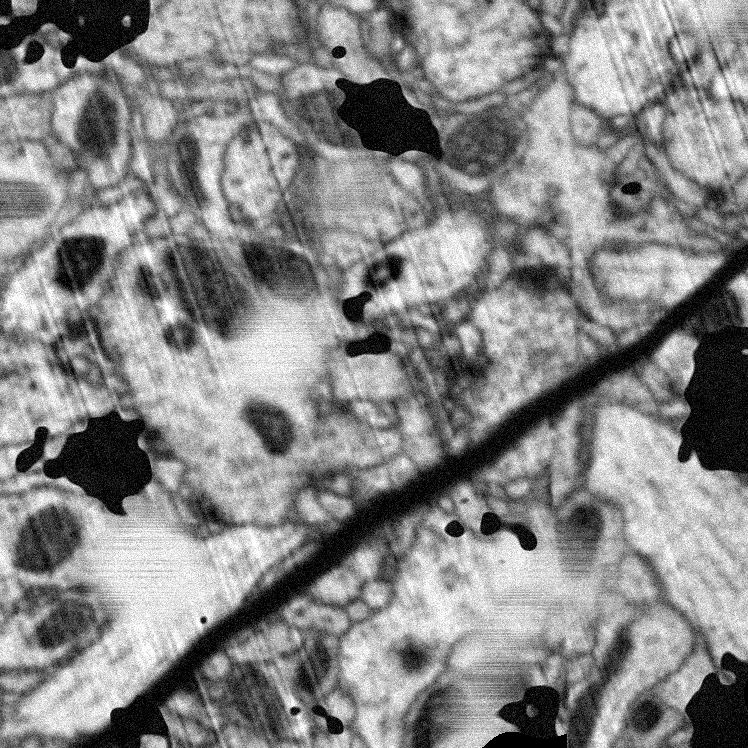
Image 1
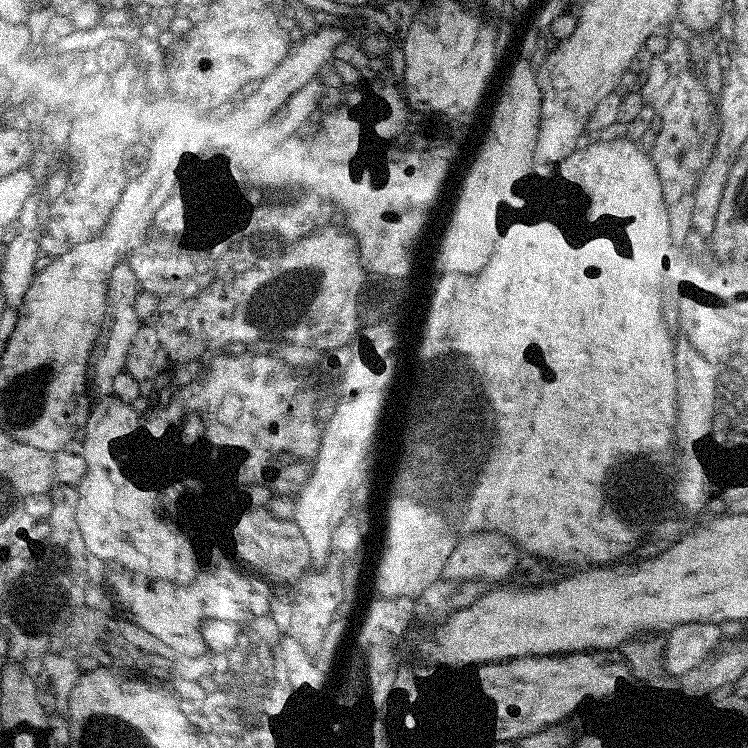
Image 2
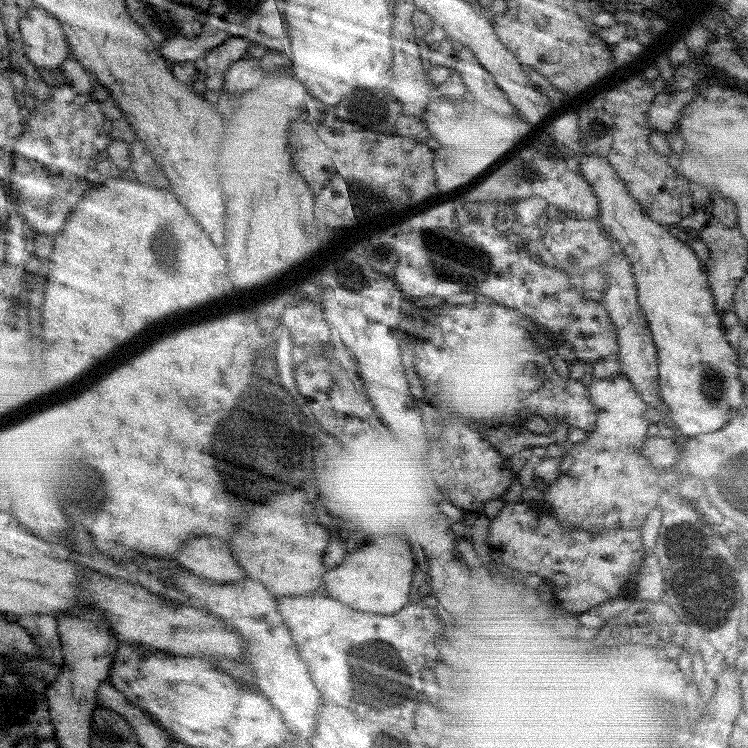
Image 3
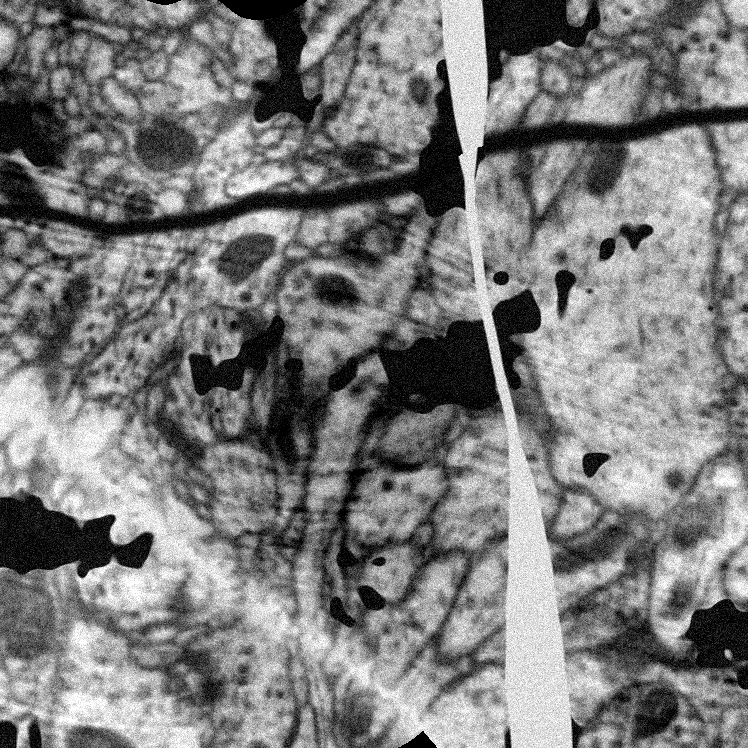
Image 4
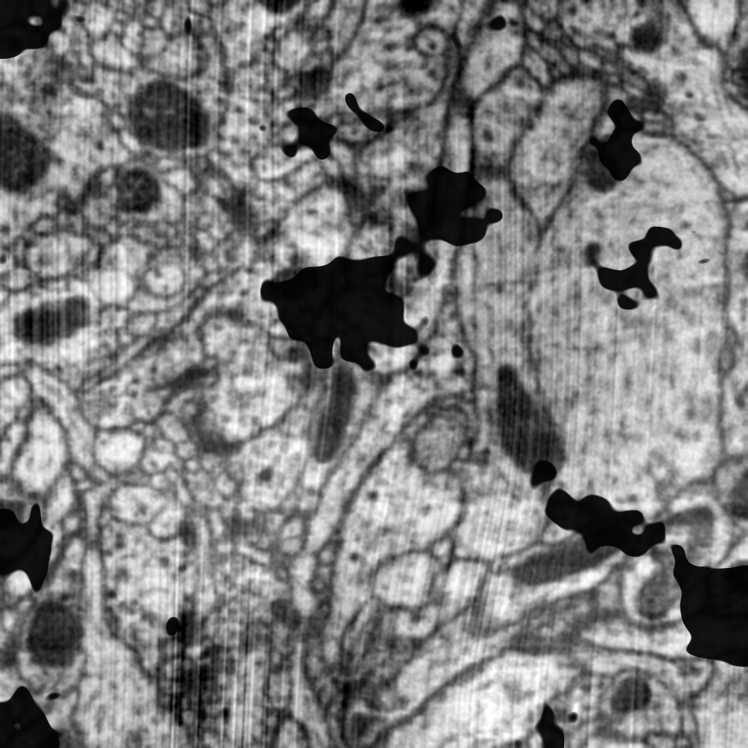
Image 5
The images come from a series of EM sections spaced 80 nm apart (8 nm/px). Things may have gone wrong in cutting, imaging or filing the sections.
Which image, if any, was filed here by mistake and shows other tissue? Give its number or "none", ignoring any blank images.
1

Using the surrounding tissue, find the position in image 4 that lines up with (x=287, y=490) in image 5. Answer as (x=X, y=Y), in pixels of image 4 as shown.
(x=266, y=504)

